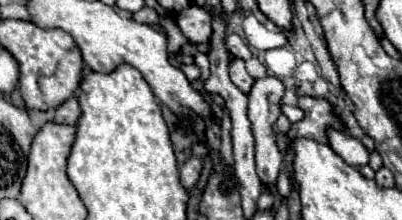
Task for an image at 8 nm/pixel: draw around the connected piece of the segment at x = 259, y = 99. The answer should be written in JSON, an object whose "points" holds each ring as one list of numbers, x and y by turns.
{"points":[[275,76,255,80,255,84,249,92,249,120,251,120,251,128,253,128,253,136,255,136,255,164,257,164,257,174,259,174,261,182,265,182,265,184,277,182,277,174,283,164,283,152,279,148,279,138,275,132,275,122,281,114,283,96,285,96,285,86]]}

